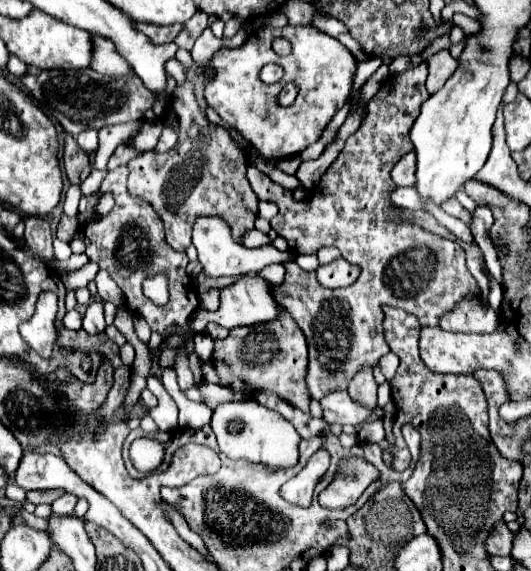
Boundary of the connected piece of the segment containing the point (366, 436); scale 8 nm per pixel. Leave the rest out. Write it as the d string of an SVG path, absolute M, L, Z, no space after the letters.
M380 417L370 419L368 423L364 423L358 431L358 437L362 443L380 443L384 439L384 423Z

